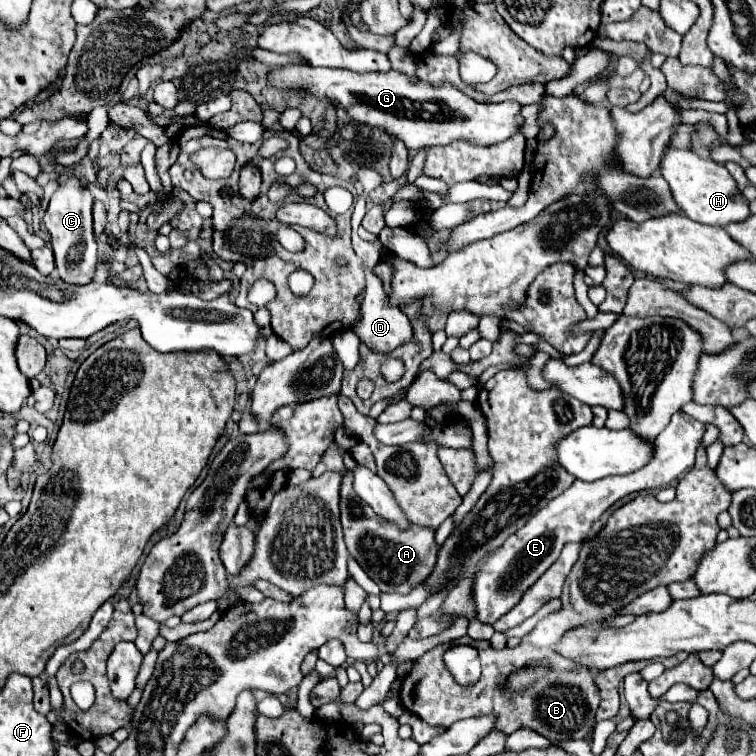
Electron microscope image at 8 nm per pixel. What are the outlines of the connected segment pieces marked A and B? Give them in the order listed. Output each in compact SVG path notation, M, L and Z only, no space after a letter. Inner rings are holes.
M352 473L344 477L344 489L340 491L340 511L342 511L342 529L344 529L344 541L350 551L350 555L362 565L362 569L380 585L384 593L410 593L414 587L418 587L434 569L436 565L436 539L430 527L418 527L410 525L406 531L400 527L394 527L390 521L378 519L372 507L362 503L358 495L352 489Z
M472 641L472 643L480 651L480 661L482 661L482 675L474 685L464 687L456 683L456 679L450 675L444 663L446 645L438 645L428 653L424 653L420 659L416 659L412 671L404 677L400 689L402 705L408 711L422 717L426 723L442 725L442 727L450 727L454 721L466 717L496 713L498 715L496 729L504 731L506 735L514 733L520 727L530 727L554 741L584 739L590 733L594 725L596 709L600 705L600 695L594 685L592 673L588 669L572 667L572 663L562 655L558 655L556 651L546 647L534 647L526 641L522 641L514 649L504 647L500 651L490 649L488 641ZM542 659L554 669L550 675L540 677L536 685L532 685L528 691L518 695L504 695L500 691L498 683L502 683L510 675L510 671L516 671L532 661L542 661Z

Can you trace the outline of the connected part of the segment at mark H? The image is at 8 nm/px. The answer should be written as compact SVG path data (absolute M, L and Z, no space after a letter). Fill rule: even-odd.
M668 145L662 155L660 173L668 181L670 193L674 197L676 205L680 207L680 211L694 221L724 227L728 223L742 221L750 215L748 201L740 195L736 181L726 171L726 167L718 165L710 159L702 159L700 155L696 155L690 149L678 149L674 145Z

